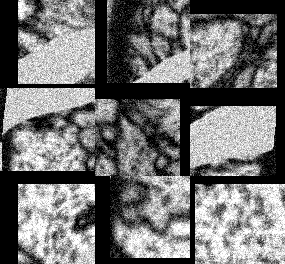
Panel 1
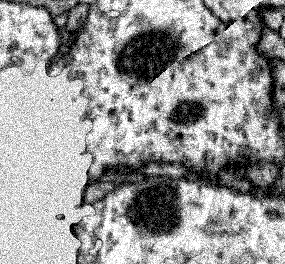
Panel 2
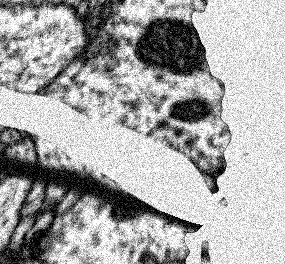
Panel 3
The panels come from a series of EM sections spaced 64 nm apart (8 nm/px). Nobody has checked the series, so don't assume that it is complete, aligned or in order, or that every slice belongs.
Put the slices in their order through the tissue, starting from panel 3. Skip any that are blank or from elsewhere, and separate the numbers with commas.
3, 2, 1

